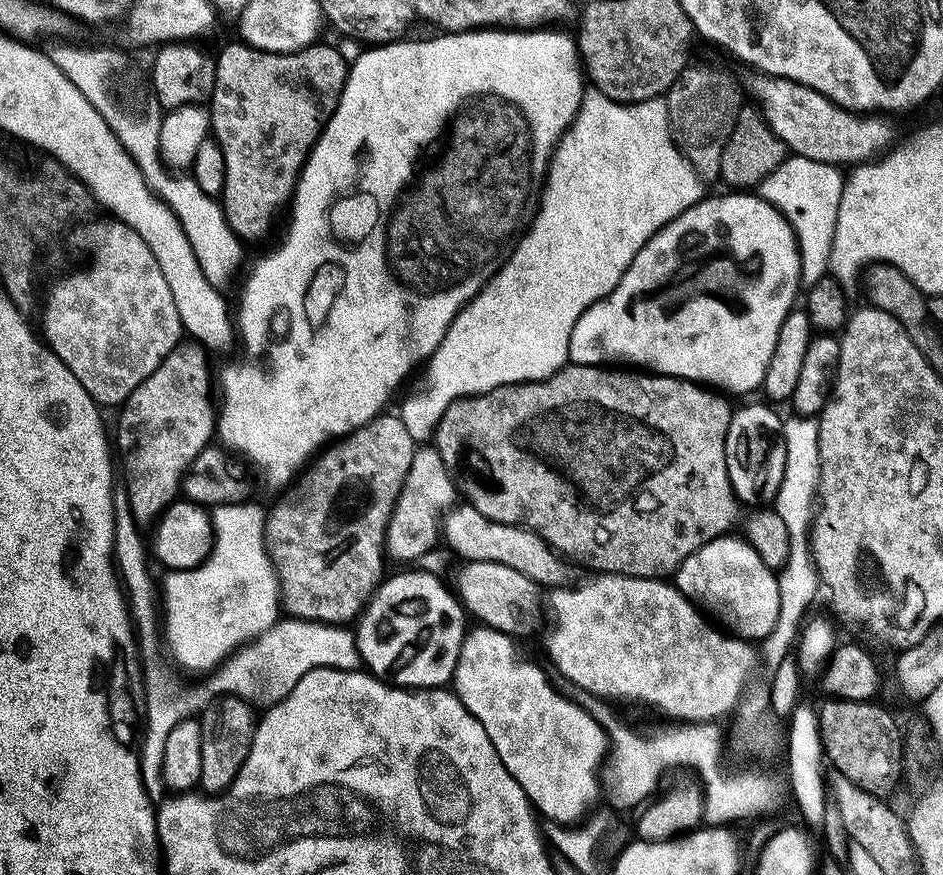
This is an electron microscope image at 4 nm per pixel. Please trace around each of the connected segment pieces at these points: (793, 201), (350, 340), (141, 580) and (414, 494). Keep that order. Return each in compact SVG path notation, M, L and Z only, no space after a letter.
M792 154L758 185L759 195L769 200L792 227L800 254L800 279L808 286L828 272L828 254L832 249L834 222L845 181L840 172L837 165L814 162Z
M473 30L436 34L440 36L433 40L416 40L413 44L389 42L372 46L356 61L351 61L344 92L300 171L290 201L292 221L288 224L288 233L280 248L266 253L249 270L240 292L240 332L244 335L244 348L252 360L263 356L268 359L268 376L248 372L244 364L228 364L220 376L224 409L218 412L219 443L232 452L241 452L270 487L283 489L291 485L301 469L329 441L343 438L381 415L392 391L407 378L415 364L423 365L431 357L448 333L453 318L499 272L528 231L542 193L540 183L543 180L545 183L552 154L575 120L586 91L577 41L564 32L552 31L556 30Z
M124 514L117 515L117 517L116 517L116 546L114 549L114 556L115 556L115 559L117 561L119 561L118 562L118 572L119 572L119 575L122 577L123 583L125 585L132 584L132 592L131 592L131 588L130 588L130 614L133 618L133 623L135 624L135 627L136 627L137 637L139 638L139 641L141 642L141 646L140 646L138 654L141 658L141 663L143 664L143 667L144 667L143 672L142 672L142 694L143 694L143 697L144 697L144 694L146 696L146 730L144 732L144 729L143 729L142 737L140 740L140 745L138 748L138 751L140 753L140 773L142 774L143 786L147 792L147 796L151 798L151 800L154 804L158 804L158 803L161 803L165 799L165 796L166 796L166 789L164 787L164 779L162 778L162 765L163 765L163 753L165 753L165 751L166 751L167 737L169 736L170 732L173 730L174 726L176 726L178 724L178 722L185 720L188 717L195 715L196 713L199 713L203 708L205 708L206 705L210 701L210 696L212 696L212 695L216 696L219 694L227 694L227 695L239 696L239 697L241 697L243 699L247 699L247 700L252 700L252 699L254 699L253 697L257 694L257 692L265 692L265 694L266 694L266 696L264 698L264 700L266 702L265 705L271 706L271 705L276 704L278 700L281 700L281 699L285 698L286 696L288 696L290 690L292 690L294 688L294 686L298 683L298 681L300 681L302 679L302 677L305 676L306 673L308 673L310 670L312 670L316 667L331 667L334 669L342 669L344 671L357 671L361 667L362 661L360 659L360 652L357 650L355 633L349 627L341 626L341 625L326 625L326 624L319 623L318 625L315 625L313 627L313 628L315 628L315 630L314 630L314 644L313 644L313 642L310 640L304 640L302 642L297 642L296 639L290 638L290 637L284 635L284 630L281 627L282 625L275 624L272 626L272 628L270 630L264 631L260 636L257 636L248 645L245 645L244 647L237 649L236 652L231 654L231 656L229 656L227 658L227 660L224 661L223 664L221 664L217 667L217 670L210 677L207 677L205 679L205 680L207 680L206 690L210 694L207 694L207 692L204 689L200 688L200 689L194 691L193 694L184 694L180 698L178 698L177 694L174 693L174 688L173 688L171 682L168 680L164 680L163 676L160 675L160 672L158 670L158 668L160 666L160 648L161 648L161 652L162 652L162 638L160 635L160 610L158 607L158 596L157 596L157 593L156 593L156 596L154 593L152 593L152 576L150 573L148 573L147 562L144 561L144 548L145 548L145 552L146 552L146 546L145 546L145 543L143 546L143 544L140 542L140 538L136 534L136 529L138 529L138 524L137 524L136 520L134 520L131 515L128 515L128 514L125 514L125 516L124 516Z
M417 447L412 458L412 469L404 479L396 508L388 523L386 552L389 557L392 555L396 560L416 560L423 552L430 551L432 543L441 535L442 528L438 523L438 517L442 509L449 505L448 499L452 496L452 480L448 477L444 459L445 457L437 452L435 447Z

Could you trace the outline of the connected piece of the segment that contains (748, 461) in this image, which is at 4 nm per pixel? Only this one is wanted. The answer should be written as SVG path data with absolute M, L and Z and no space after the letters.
M752 404L749 408L736 408L728 423L728 437L724 443L728 477L732 491L741 501L775 501L776 491L784 477L786 446L784 445L784 420L772 408L764 404Z

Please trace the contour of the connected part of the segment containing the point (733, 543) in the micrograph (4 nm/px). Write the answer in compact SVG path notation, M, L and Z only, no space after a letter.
M725 534L708 544L703 544L693 556L686 558L686 562L676 569L674 583L683 596L687 596L689 600L699 605L709 617L717 616L712 618L719 621L729 633L739 636L741 640L763 642L778 622L780 581L777 573L764 565L762 558L752 549L747 539L735 540L732 534Z

